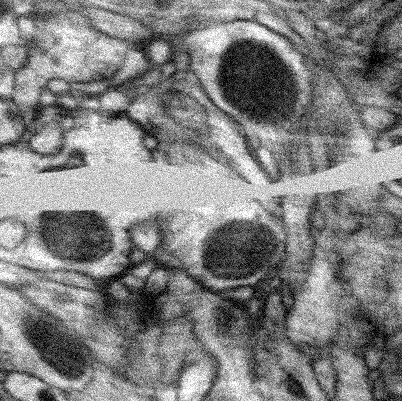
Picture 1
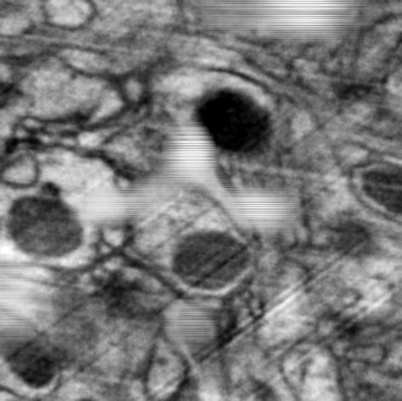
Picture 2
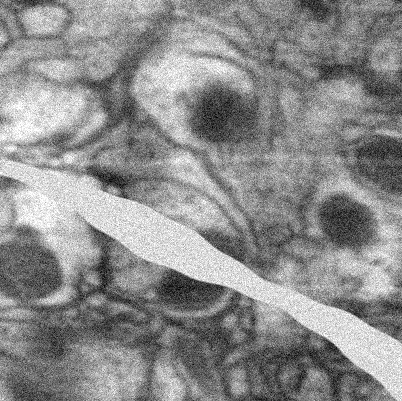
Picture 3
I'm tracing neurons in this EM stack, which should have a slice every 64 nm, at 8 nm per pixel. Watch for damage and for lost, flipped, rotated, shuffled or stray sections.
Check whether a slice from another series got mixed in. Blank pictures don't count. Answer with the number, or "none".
none

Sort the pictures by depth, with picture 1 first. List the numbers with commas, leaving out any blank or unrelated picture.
1, 2, 3

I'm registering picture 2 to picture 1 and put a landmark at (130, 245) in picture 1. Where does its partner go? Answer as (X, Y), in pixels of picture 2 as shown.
(98, 239)

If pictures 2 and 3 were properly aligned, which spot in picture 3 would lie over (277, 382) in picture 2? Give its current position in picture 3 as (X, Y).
(275, 397)

